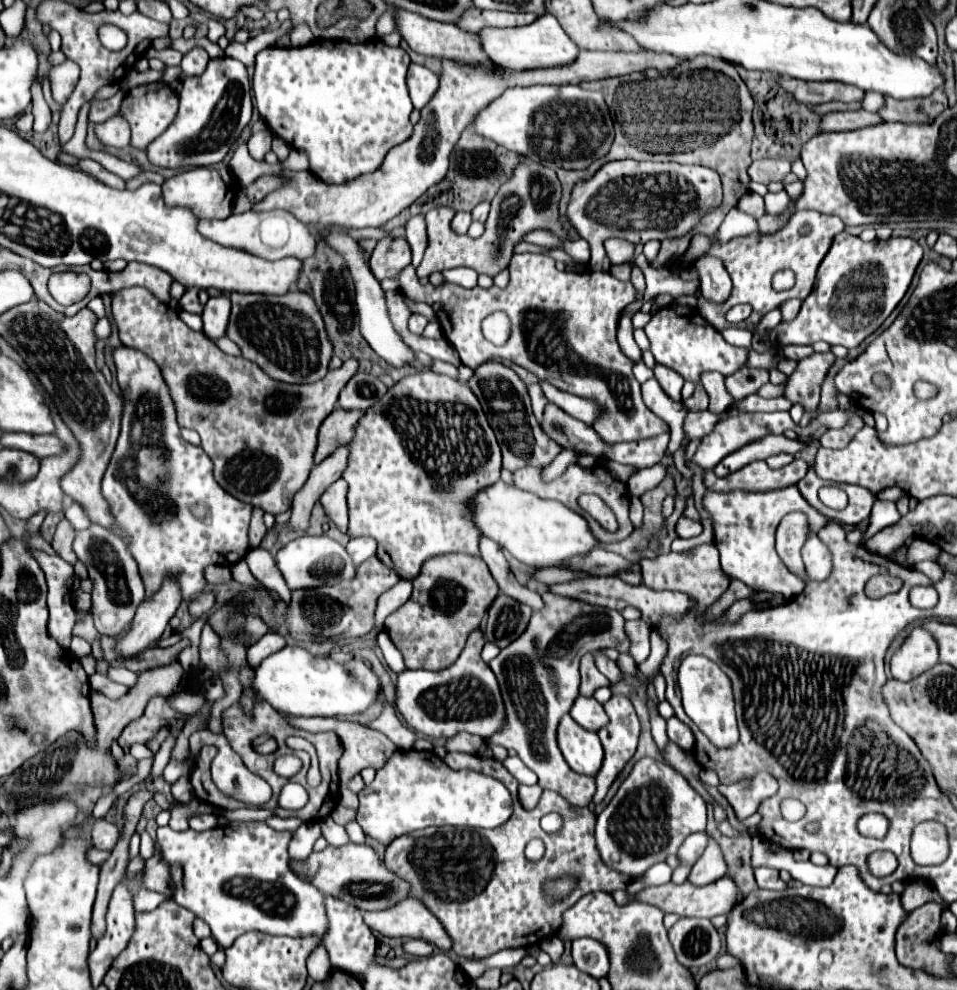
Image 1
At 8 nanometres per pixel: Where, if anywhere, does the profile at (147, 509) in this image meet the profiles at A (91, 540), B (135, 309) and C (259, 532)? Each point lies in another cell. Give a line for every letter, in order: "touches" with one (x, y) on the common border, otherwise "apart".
A: touches (136, 562)
B: touches (162, 376)
C: touches (248, 529)

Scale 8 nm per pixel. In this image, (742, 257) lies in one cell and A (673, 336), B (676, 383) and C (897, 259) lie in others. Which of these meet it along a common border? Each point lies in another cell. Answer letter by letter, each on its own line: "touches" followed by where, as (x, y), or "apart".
A: touches (707, 320)
B: apart
C: touches (821, 262)

